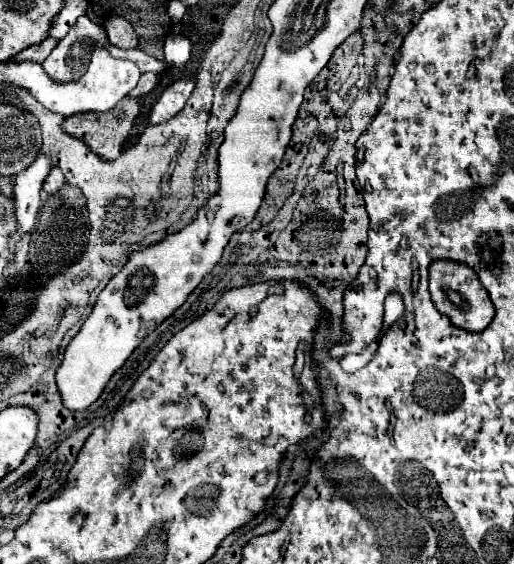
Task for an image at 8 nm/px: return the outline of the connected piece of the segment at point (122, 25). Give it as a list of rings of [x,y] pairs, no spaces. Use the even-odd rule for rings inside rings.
[[[108,16],[104,20],[104,26],[106,26],[106,32],[108,32],[108,40],[112,44],[116,44],[118,48],[136,48],[138,36],[136,36],[134,28],[130,26],[130,22],[126,18]]]

